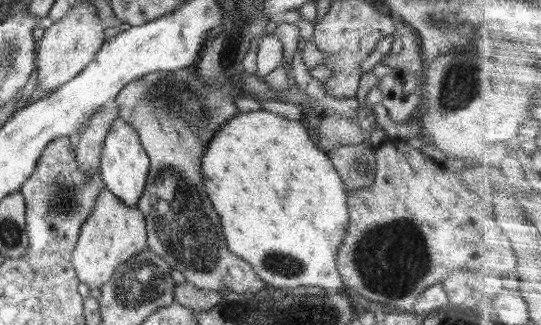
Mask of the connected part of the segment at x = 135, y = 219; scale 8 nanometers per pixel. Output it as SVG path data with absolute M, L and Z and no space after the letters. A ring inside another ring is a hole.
M105 189L99 193L94 210L82 224L71 264L80 282L88 284L89 288L102 288L102 284L111 280L120 264L131 260L146 248L145 216L138 208L126 206Z

